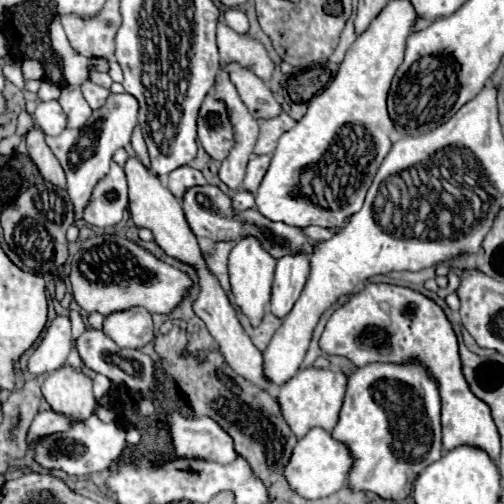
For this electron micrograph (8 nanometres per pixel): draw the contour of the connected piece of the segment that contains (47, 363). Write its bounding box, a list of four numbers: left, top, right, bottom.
[28,316,72,376]

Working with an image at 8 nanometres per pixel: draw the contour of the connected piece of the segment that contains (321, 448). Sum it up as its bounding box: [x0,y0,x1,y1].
[284,428,354,500]

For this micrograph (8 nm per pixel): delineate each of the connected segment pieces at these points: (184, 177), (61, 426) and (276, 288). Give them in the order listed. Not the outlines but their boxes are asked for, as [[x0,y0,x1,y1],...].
[[166,166,204,198],[28,408,74,440],[270,252,310,318]]

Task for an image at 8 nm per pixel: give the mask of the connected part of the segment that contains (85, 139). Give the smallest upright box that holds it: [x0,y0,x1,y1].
[46,94,138,222]

